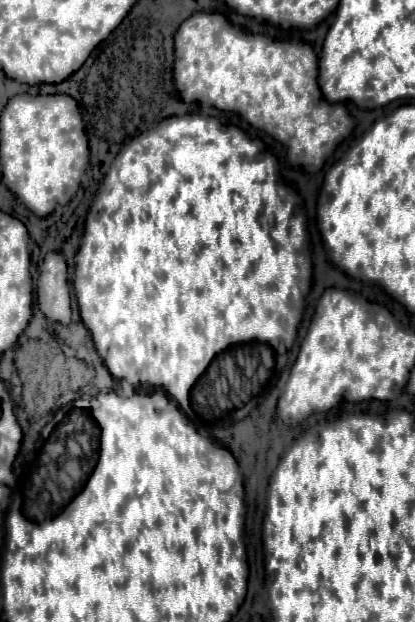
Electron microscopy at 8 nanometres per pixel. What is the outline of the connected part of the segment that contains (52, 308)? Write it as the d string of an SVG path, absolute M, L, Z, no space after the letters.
M47 254L41 266L37 280L37 304L47 322L69 324L71 296L67 288L67 264L61 254Z

